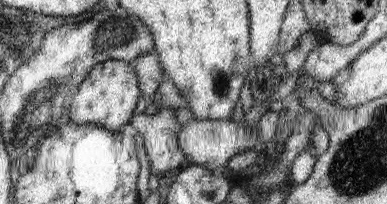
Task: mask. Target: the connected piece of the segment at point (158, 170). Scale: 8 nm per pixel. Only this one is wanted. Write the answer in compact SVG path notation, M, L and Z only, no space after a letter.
M163 107L160 111L151 109L132 120L131 129L143 137L150 174L161 176L163 172L177 168L186 159L180 149L180 140L177 139L182 126L173 110L173 107Z

